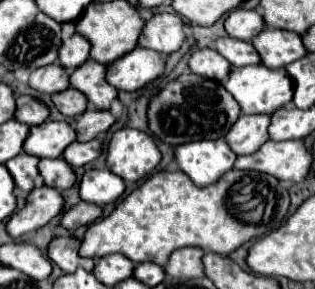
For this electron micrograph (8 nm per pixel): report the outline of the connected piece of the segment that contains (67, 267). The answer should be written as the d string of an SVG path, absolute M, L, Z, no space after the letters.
M56 237L48 245L48 259L58 265L64 273L74 273L78 267L92 271L94 261L78 255L80 241L74 237Z

